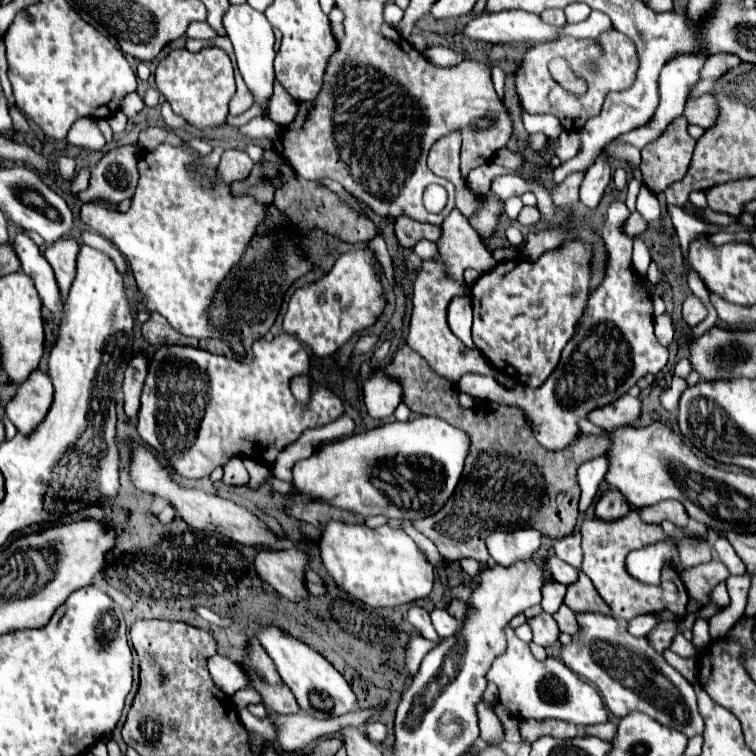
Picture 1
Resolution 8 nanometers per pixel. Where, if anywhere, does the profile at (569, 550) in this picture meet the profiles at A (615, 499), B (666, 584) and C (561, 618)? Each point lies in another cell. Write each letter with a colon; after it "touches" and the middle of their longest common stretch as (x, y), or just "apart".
A: apart
B: touches (580, 547)
C: apart

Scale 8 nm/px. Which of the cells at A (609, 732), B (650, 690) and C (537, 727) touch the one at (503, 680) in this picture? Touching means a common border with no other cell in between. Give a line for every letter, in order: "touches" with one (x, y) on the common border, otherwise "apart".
A: touches (595, 724)
B: touches (587, 682)
C: touches (553, 718)

